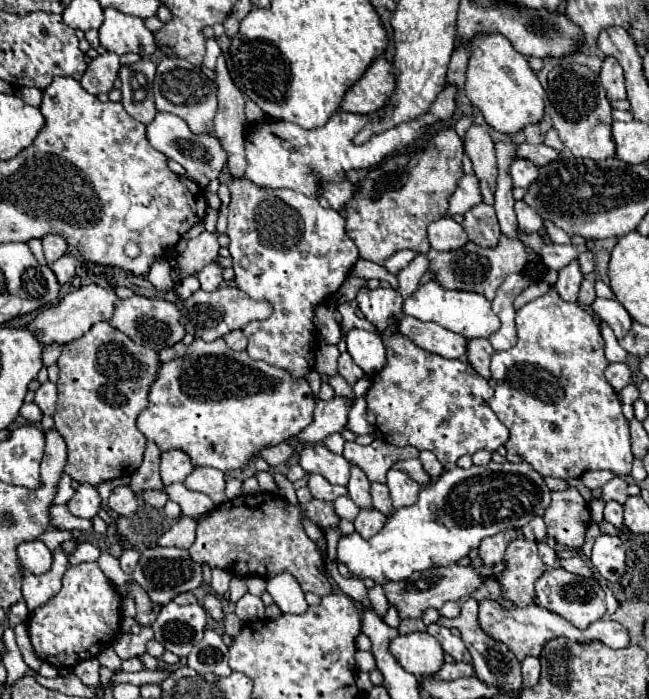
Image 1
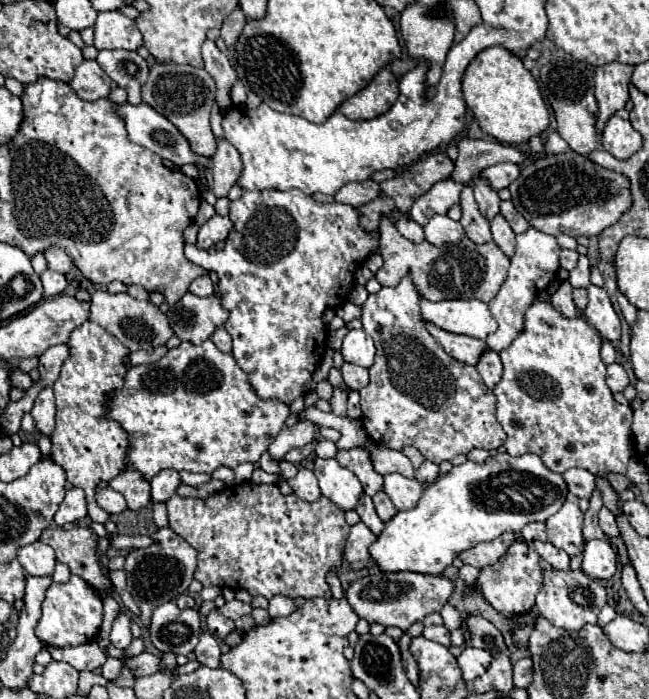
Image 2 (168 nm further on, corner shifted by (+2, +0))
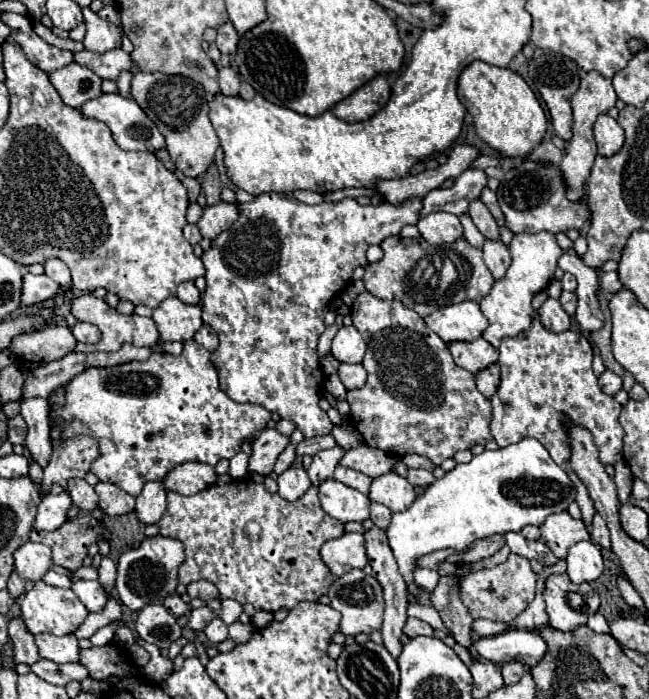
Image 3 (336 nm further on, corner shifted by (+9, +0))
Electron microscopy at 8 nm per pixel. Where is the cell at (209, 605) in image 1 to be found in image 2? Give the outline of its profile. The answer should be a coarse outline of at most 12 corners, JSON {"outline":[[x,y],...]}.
{"outline":[[217,608],[207,614],[209,632],[225,638],[235,630],[233,620],[223,616]]}

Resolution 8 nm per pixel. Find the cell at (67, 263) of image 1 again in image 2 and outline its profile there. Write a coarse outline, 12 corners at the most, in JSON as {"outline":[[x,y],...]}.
{"outline":[[45,270],[43,294],[47,298],[61,294],[67,286],[65,276]]}

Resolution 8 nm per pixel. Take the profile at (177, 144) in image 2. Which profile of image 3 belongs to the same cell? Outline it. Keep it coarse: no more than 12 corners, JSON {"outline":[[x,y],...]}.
{"outline":[[100,94],[80,106],[122,150],[156,152],[164,136],[134,98]]}

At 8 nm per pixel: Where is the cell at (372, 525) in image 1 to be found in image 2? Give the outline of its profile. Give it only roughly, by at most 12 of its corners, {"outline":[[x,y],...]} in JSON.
{"outline":[[363,522],[351,526],[343,558],[371,566],[367,548],[377,536]]}

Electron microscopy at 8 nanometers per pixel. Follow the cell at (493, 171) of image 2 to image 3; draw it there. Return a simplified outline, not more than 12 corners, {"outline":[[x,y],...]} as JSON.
{"outline":[[468,168],[448,190],[436,188],[422,198],[420,218],[432,212],[468,210],[488,178]]}

